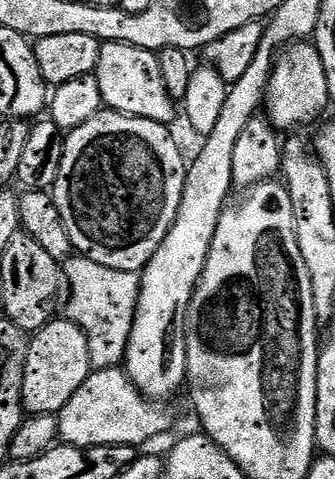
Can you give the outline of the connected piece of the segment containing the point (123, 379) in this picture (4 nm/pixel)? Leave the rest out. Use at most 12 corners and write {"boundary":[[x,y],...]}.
{"boundary":[[121,367],[94,370],[57,415],[71,447],[141,443],[173,423]]}

